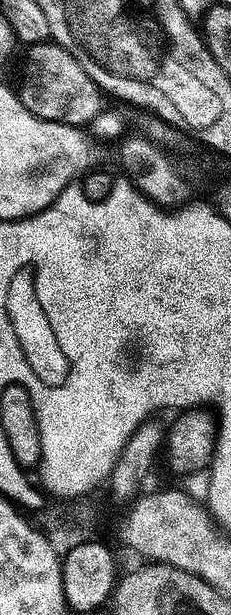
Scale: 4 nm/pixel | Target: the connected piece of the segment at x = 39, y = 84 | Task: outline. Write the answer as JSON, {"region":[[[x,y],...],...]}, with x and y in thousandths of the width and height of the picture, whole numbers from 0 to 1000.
{"region":[[[234,67],[186,68],[113,83],[117,96],[100,101],[100,128],[74,138],[82,161],[160,189],[199,198],[242,198],[268,205],[377,208],[455,177],[455,154],[351,111],[338,98],[281,78],[242,75]]]}

